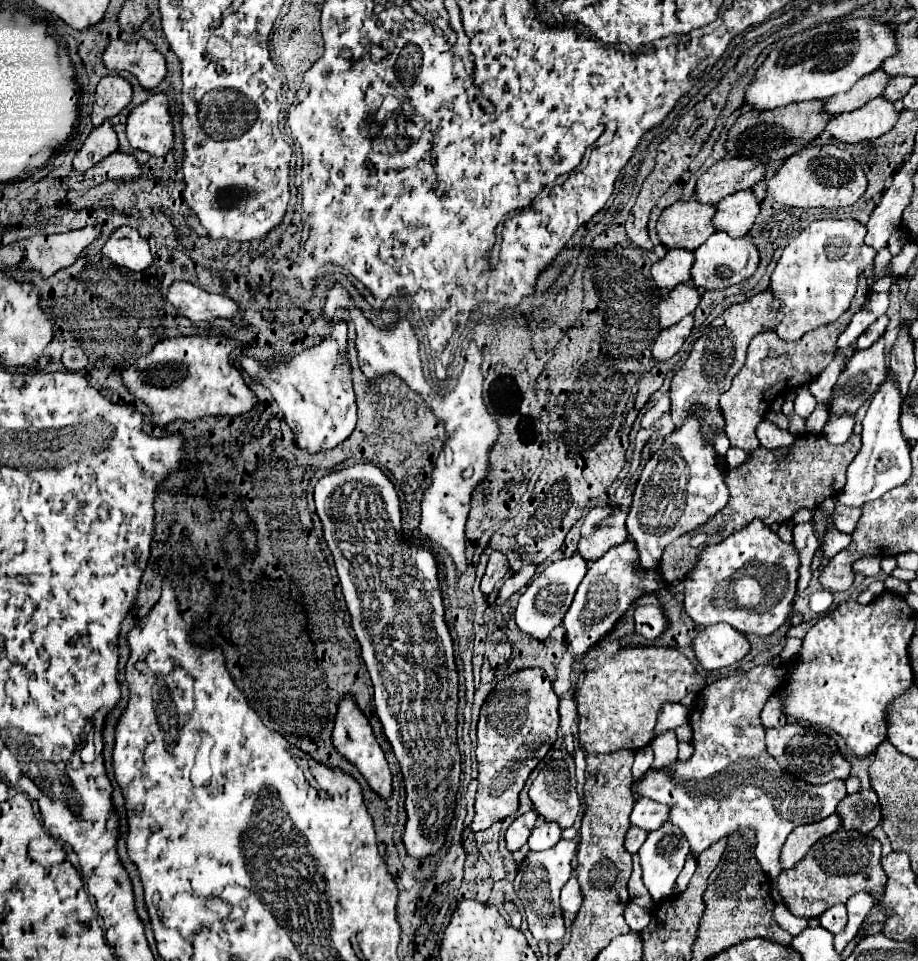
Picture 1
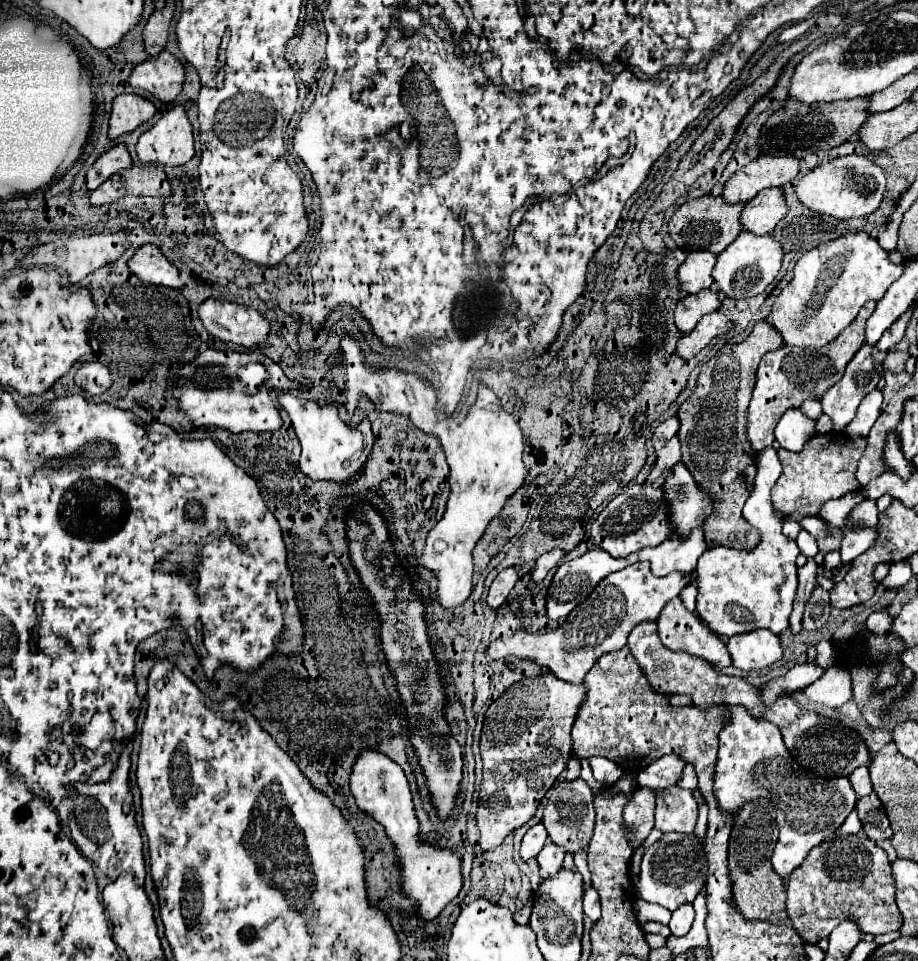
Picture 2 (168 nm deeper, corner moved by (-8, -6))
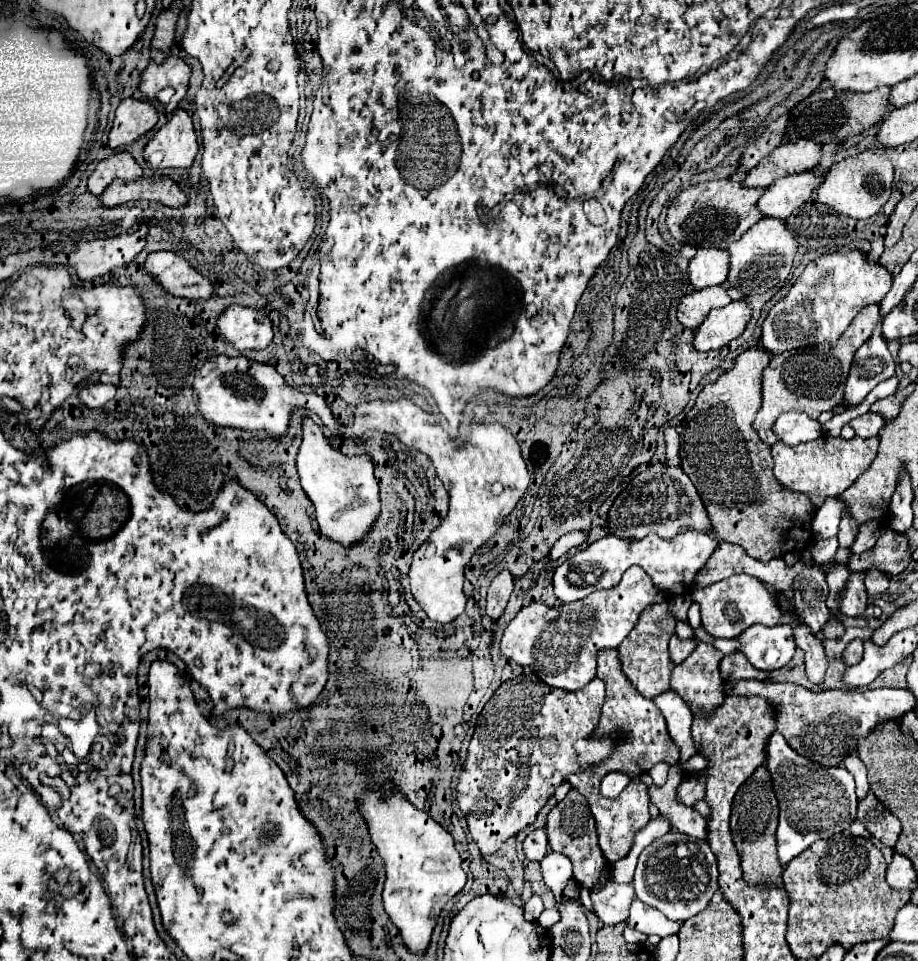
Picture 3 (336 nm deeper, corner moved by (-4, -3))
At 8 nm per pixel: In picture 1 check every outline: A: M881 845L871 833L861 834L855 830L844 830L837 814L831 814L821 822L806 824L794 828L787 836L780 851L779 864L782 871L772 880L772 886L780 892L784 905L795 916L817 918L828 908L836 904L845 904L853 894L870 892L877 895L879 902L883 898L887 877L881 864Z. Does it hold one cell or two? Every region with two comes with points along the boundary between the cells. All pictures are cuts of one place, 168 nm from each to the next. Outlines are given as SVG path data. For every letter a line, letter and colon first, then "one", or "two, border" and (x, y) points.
A: two, border (841, 827), (819, 839), (797, 863), (782, 871)

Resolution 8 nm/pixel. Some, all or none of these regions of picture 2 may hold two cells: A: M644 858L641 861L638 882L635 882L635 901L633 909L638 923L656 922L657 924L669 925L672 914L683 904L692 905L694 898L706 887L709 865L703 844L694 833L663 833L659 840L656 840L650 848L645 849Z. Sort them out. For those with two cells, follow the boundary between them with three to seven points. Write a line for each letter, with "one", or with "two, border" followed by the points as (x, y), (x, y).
A: two, border (637, 897), (662, 905), (672, 913)

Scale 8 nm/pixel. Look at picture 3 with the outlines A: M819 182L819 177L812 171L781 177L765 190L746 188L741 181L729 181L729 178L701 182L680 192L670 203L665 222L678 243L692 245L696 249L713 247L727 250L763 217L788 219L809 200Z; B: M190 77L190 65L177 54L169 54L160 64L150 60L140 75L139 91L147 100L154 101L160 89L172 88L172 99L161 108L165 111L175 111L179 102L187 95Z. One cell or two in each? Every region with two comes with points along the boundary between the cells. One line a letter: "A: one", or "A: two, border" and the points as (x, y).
A: two, border (763, 190), (754, 204), (763, 216)
B: one

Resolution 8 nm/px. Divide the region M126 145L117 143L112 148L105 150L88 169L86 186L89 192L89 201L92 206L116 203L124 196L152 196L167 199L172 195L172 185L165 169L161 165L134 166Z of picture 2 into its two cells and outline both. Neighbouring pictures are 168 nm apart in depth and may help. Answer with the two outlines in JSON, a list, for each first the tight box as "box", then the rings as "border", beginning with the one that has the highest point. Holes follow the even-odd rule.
[{"box":[85,143,133,190],"border":[[[117,143],[112,148],[105,150],[87,171],[85,179],[88,190],[98,189],[102,183],[115,176],[115,174],[133,166],[132,162],[129,150],[122,143]]]},{"box":[89,165,172,206],"border":[[[161,165],[131,166],[115,174],[98,189],[89,192],[92,206],[116,203],[124,196],[152,196],[167,199],[172,195],[172,185]]]}]

